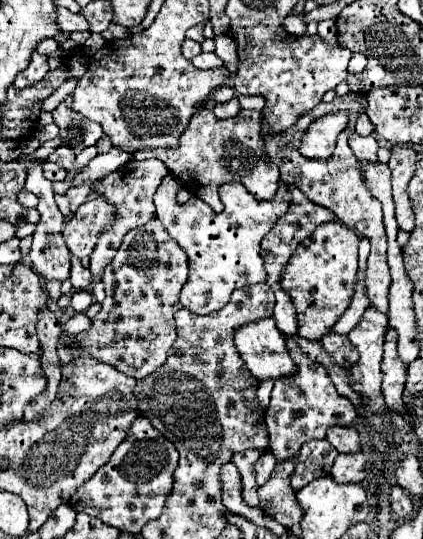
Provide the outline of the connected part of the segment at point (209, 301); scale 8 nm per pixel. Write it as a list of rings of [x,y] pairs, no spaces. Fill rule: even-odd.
[[[168,175],[160,183],[154,197],[156,217],[164,223],[166,231],[188,255],[190,275],[180,291],[182,307],[198,315],[208,315],[212,311],[222,309],[230,301],[234,289],[266,281],[266,271],[260,255],[260,241],[272,229],[278,217],[284,215],[284,211],[288,209],[290,195],[286,193],[286,187],[280,185],[272,201],[258,201],[244,189],[244,185],[232,181],[222,185],[224,211],[214,213],[198,197],[192,197],[186,203],[178,203],[176,195],[180,187],[182,185],[172,175]],[[212,241],[220,241],[220,247]]]

